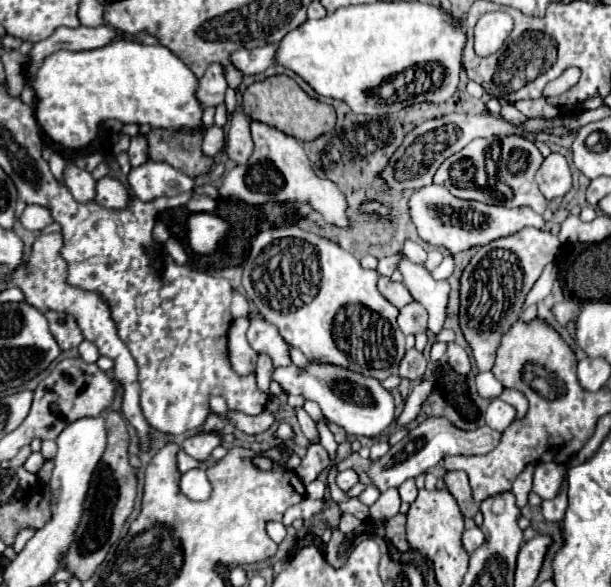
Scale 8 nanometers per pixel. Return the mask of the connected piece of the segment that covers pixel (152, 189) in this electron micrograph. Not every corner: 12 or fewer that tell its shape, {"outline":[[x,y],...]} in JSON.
{"outline":[[166,162],[132,168],[128,184],[148,202],[192,190],[194,180]]}

